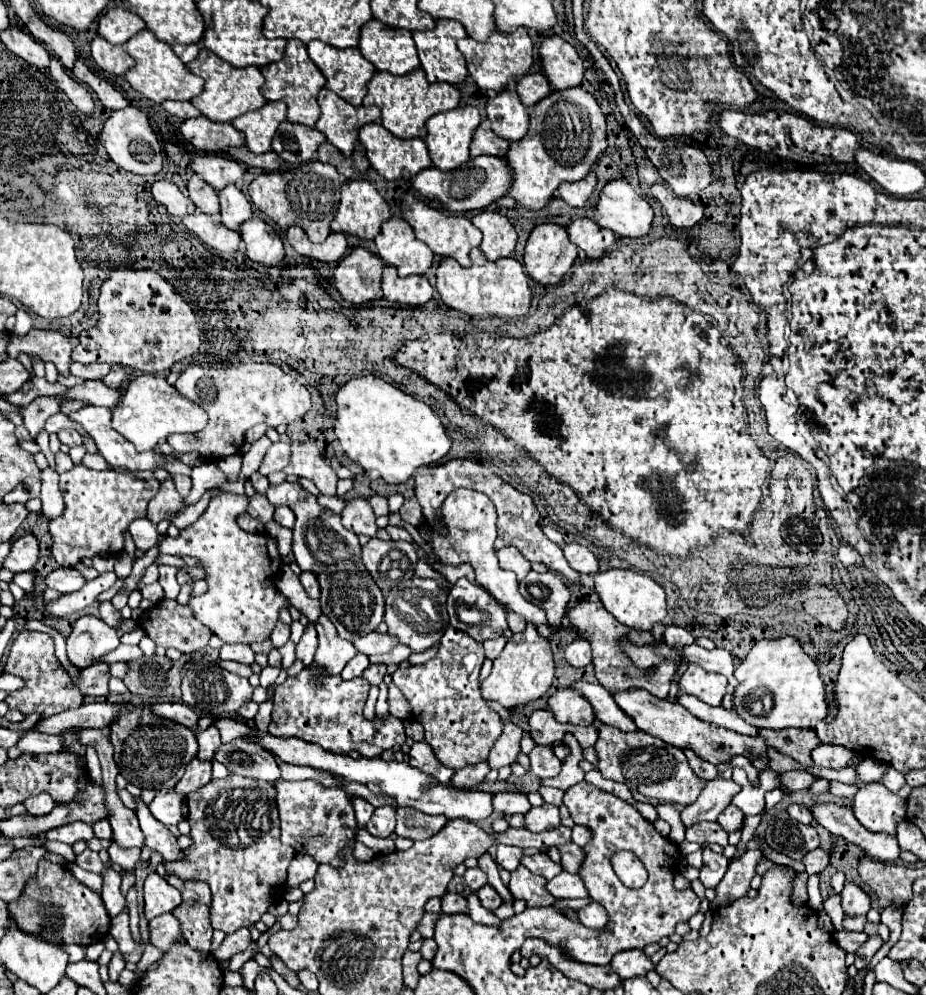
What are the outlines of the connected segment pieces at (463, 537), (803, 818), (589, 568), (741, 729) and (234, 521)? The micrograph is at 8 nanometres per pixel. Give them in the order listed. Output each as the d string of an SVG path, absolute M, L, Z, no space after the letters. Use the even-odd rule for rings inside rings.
M472 489L452 491L448 495L448 499L444 501L444 505L442 505L442 515L444 515L448 533L446 533L446 537L442 537L440 533L432 531L432 543L430 543L442 563L446 563L446 565L454 565L454 561L456 563L470 563L476 571L478 583L496 601L506 605L506 609L522 615L526 619L526 623L532 623L534 627L546 625L552 633L572 633L574 639L586 639L586 633L578 633L578 629L574 629L572 625L558 625L558 629L554 629L554 625L550 625L550 621L546 621L546 613L542 613L542 609L538 609L538 605L526 601L520 595L516 575L498 567L496 551L492 547L494 539L496 539L496 525L494 525L496 523L496 509L484 493L478 493L478 491L472 491Z
M796 803L790 805L790 807L788 807L788 813L790 813L792 819L796 819L796 821L800 821L800 823L804 823L804 825L812 825L812 823L814 823L812 811L806 809L806 807L802 807L802 805L796 805Z
M568 543L564 545L564 557L568 559L570 567L580 571L580 573L598 573L598 561L588 547L578 545L578 543Z
M678 689L680 695L680 705L684 705L694 717L706 721L706 723L714 723L726 729L732 729L736 733L744 733L744 735L756 735L758 729L750 727L746 721L742 721L734 711L730 709L722 709L722 707L710 707L706 703L702 703L700 699L684 693L682 689Z
M218 491L196 523L182 529L178 537L166 535L156 543L156 549L160 555L192 555L202 561L202 565L206 567L208 593L202 597L192 597L188 602L194 611L194 617L224 643L250 645L270 637L274 623L278 621L278 609L286 607L288 601L274 587L274 577L282 565L276 541L272 543L270 553L268 535L246 533L244 529L240 529L238 517L244 515L246 509L248 499L244 495Z

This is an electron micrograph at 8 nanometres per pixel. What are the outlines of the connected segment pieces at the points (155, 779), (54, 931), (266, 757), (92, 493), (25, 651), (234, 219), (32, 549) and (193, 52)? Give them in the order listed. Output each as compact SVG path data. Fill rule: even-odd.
M146 709L124 713L116 723L112 723L110 741L114 745L114 761L120 775L140 789L172 789L198 751L196 735L188 727L162 721Z
M46 859L38 863L38 873L26 885L24 895L16 903L8 903L8 911L22 931L42 933L48 941L88 947L102 941L110 931L110 917L100 895L76 881L66 867L58 867Z
M234 739L224 743L216 755L216 761L224 763L230 773L238 773L244 777L254 777L262 781L278 781L280 779L280 765L276 757L260 747L250 747L250 743L242 739Z
M76 465L74 469L66 471L60 475L60 491L66 501L64 513L50 523L50 535L52 535L52 555L58 561L60 567L74 567L80 563L84 557L94 557L94 555L114 555L124 549L124 531L128 525L138 519L146 517L146 507L152 495L158 491L158 483L154 481L144 481L134 477L132 473L126 471L92 471L88 467Z
M22 631L10 649L8 661L4 665L4 673L12 673L24 679L24 687L8 693L6 703L10 709L16 709L24 715L40 713L40 717L50 717L62 713L66 709L76 709L84 703L82 691L72 683L68 671L62 667L58 657L54 655L54 639L46 633L38 631Z
M228 185L226 189L222 189L222 191L218 193L218 197L220 197L222 223L224 223L228 229L238 231L240 225L254 215L250 201L244 197L244 193L242 193L236 185Z
M26 533L26 535L18 537L18 539L12 543L12 549L10 549L10 555L6 557L4 567L10 569L12 573L30 571L30 569L34 569L38 557L40 557L38 539L36 539L32 533Z
M190 43L190 45L174 45L172 49L174 49L174 53L176 53L184 63L190 63L190 61L198 55L200 45L198 45L198 43Z

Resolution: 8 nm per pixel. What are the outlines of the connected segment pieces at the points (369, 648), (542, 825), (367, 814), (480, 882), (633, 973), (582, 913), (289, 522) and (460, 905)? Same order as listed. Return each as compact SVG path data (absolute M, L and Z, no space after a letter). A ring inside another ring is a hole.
M372 631L366 637L360 637L358 641L354 641L356 649L364 655L382 655L382 653L390 653L396 645L398 645L398 637L390 637L388 633L378 633Z
M544 803L542 807L532 807L526 813L526 829L540 833L540 831L548 831L554 827L560 827L560 813L556 805L548 805Z
M354 799L352 801L352 805L354 805L354 811L356 811L356 817L358 817L358 825L366 825L368 821L370 821L370 817L372 817L372 813L374 813L374 807L366 801L366 799Z
M480 867L466 869L466 873L464 873L464 881L466 881L466 885L468 885L472 891L478 891L480 887L486 885L486 875L484 875L484 871L482 871Z
M630 949L626 953L616 953L614 961L610 965L620 975L620 979L646 975L654 967L650 957L646 957L646 953L642 949Z
M590 903L588 907L580 909L578 911L578 919L582 925L586 925L588 929L606 929L608 925L608 917L606 917L606 911L602 909L602 905L598 903Z
M276 507L274 521L278 521L282 527L292 529L292 527L294 527L294 513L292 513L288 507Z
M446 891L442 897L442 911L444 913L466 913L466 899L460 897L458 893L450 893Z

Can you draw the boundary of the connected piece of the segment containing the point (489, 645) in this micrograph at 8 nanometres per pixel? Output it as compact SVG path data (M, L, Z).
M504 635L498 637L498 639L490 639L490 641L486 641L486 643L484 643L486 657L488 657L488 659L496 659L496 657L500 655L500 651L504 649L504 645L506 645L506 637L504 637Z

